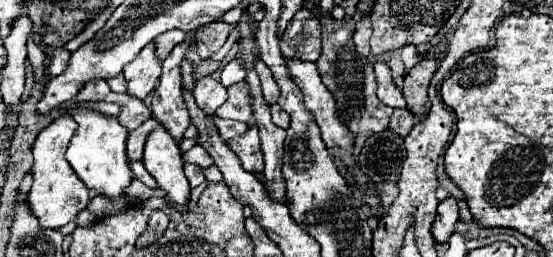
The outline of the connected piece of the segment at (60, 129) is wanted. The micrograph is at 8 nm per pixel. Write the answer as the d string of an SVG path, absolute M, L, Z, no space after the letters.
M71 115L57 117L49 127L45 127L33 145L33 185L27 195L27 203L31 213L39 219L39 225L43 229L61 229L69 221L73 221L79 211L83 211L89 203L89 191L83 187L83 181L71 171L69 163L65 161L65 151L69 145L69 139L75 133L75 121Z

